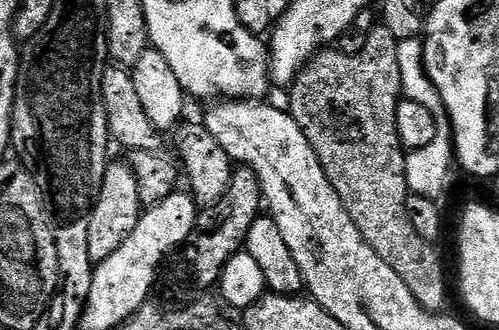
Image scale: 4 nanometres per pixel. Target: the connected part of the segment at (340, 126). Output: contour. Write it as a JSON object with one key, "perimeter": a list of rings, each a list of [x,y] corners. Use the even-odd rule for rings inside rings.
{"perimeter":[[[382,23],[366,34],[367,46],[356,57],[336,56],[335,70],[331,73],[331,61],[324,55],[316,55],[304,65],[295,80],[289,86],[291,92],[291,117],[305,131],[305,139],[317,151],[317,159],[329,175],[329,183],[333,183],[333,191],[341,199],[345,211],[349,211],[349,219],[357,223],[357,231],[377,251],[403,282],[413,291],[424,309],[442,310],[443,296],[447,289],[443,286],[443,265],[439,257],[431,253],[432,246],[417,231],[413,231],[413,223],[407,218],[407,199],[409,190],[405,179],[405,150],[395,134],[397,123],[397,107],[402,94],[401,69],[397,61],[399,42],[390,33],[383,33]]]}

